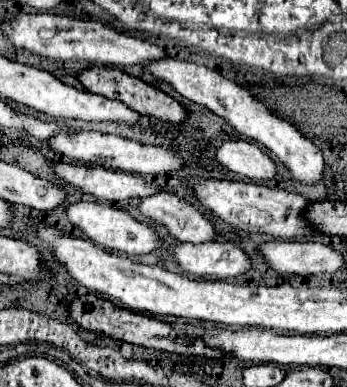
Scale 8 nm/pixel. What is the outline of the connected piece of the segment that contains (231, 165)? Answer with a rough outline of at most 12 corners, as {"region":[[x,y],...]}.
{"region":[[225,142],[217,160],[251,180],[273,180],[275,162],[255,144]]}

